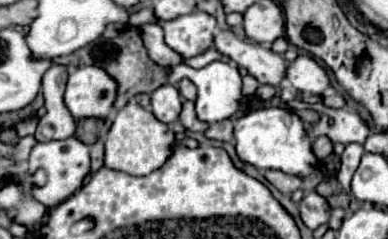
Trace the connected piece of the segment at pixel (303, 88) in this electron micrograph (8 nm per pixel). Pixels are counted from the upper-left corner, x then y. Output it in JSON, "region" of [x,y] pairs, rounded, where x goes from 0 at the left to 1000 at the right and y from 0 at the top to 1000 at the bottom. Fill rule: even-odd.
{"region":[[[765,230],[740,280],[740,331],[776,389],[827,397],[848,364],[848,322],[838,289],[796,230]]]}

